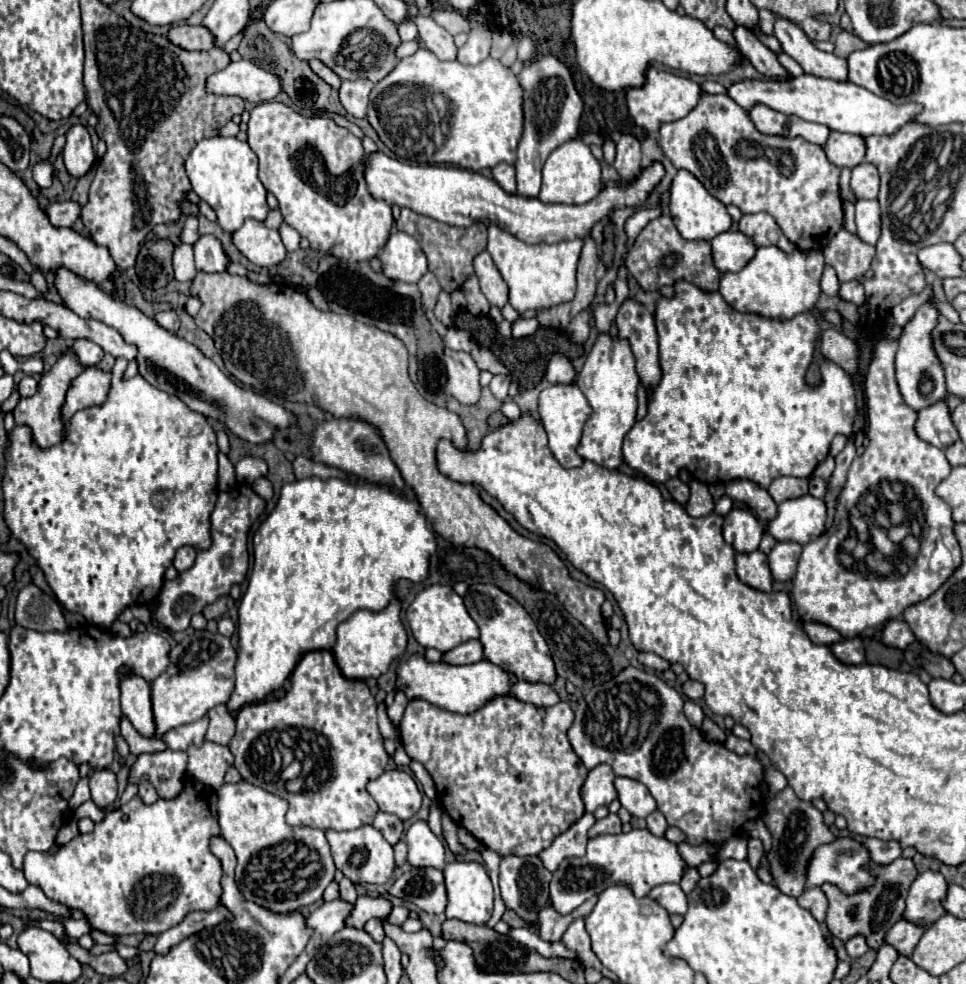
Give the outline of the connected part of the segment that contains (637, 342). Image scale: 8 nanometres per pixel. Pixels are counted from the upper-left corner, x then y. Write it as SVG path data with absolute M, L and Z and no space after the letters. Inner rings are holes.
M626 300L618 310L616 324L618 324L618 336L626 338L632 346L640 382L648 392L662 378L654 316L636 300Z

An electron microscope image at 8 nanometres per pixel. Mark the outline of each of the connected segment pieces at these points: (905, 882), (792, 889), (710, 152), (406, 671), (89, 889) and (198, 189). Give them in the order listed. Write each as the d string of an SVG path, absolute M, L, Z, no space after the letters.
M898 858L884 868L874 866L872 872L876 874L876 884L864 892L856 892L852 896L846 896L844 892L840 892L832 884L824 884L822 892L826 894L826 898L830 902L826 924L832 932L832 936L836 936L840 940L848 940L856 934L864 934L870 948L880 948L886 932L892 928L892 924L896 924L896 920L902 918L906 894L910 890L910 884L918 876L918 872L914 868L912 858Z
M786 786L778 796L766 804L762 812L762 820L766 822L768 830L772 832L772 848L766 852L766 860L770 864L770 874L776 882L776 886L788 894L798 898L804 892L804 878L806 878L806 864L814 850L820 844L832 842L836 836L828 830L828 826L822 820L822 812L816 810L810 802L800 800L790 786Z
M702 92L698 106L686 118L660 126L658 146L662 148L664 156L674 164L674 168L690 170L704 184L704 188L722 204L734 204L742 210L742 214L768 212L782 228L786 238L794 242L800 250L824 248L828 240L844 226L842 198L838 190L840 168L828 162L824 150L816 144L806 142L800 136L786 138L758 132L748 114L724 94Z
M412 654L408 660L400 662L396 668L396 688L402 690L410 700L422 698L434 706L440 706L450 712L470 714L476 708L484 706L496 696L506 696L510 692L508 672L496 668L496 664L482 660L478 664L456 666L446 662L428 662L422 654Z
M188 780L184 784L184 790L180 792L178 798L174 800L156 800L154 804L144 804L140 800L140 796L134 796L128 804L116 808L116 810L108 810L104 814L104 818L100 822L94 824L94 830L88 832L88 834L78 834L74 840L70 840L68 844L60 846L54 854L50 852L28 852L24 856L24 874L26 874L26 880L28 884L34 884L38 888L42 888L42 892L50 898L50 900L56 900L60 904L66 904L68 908L72 910L82 910L84 916L88 918L90 926L96 928L96 930L102 930L106 934L116 934L116 936L126 936L126 934L162 934L166 932L168 928L180 924L186 914L194 912L194 910L212 910L218 900L220 900L220 892L222 892L222 886L220 886L220 878L222 878L222 866L220 866L220 860L214 858L208 850L208 842L214 834L220 834L220 826L218 826L218 818L216 818L216 794L214 790L202 786L200 782L194 782L194 780Z
M204 138L196 144L186 160L186 174L192 182L192 190L206 200L216 212L216 224L224 232L236 232L246 218L264 220L268 212L266 190L258 178L258 158L248 146L248 142L240 142L238 138Z

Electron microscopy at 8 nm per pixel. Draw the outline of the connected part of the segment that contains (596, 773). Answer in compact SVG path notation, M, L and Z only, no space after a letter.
M598 764L588 772L588 778L582 788L582 798L586 812L594 812L598 806L608 806L616 798L614 772L608 764Z

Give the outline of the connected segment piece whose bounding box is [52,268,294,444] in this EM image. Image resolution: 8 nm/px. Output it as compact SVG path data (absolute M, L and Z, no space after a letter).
M56 268L52 284L58 290L62 302L80 318L100 320L106 326L116 328L128 344L138 346L136 360L140 366L140 374L152 386L178 396L190 410L222 422L230 432L234 432L242 440L262 444L270 440L278 428L288 428L294 422L294 416L286 408L254 392L252 388L236 384L194 344L164 330L156 324L156 320L144 316L138 308L132 308L122 300L108 296L108 292L104 292L96 282L84 280L82 276L76 276L66 268Z

